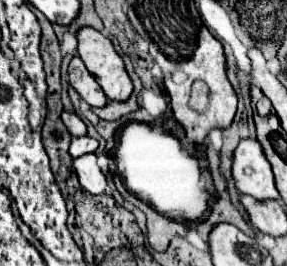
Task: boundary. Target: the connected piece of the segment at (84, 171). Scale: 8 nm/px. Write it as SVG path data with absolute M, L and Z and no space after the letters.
M85 154L73 160L73 168L77 172L79 184L83 186L83 190L87 190L89 194L103 194L107 188L107 180L101 172L101 168L97 166L97 158L95 154Z

